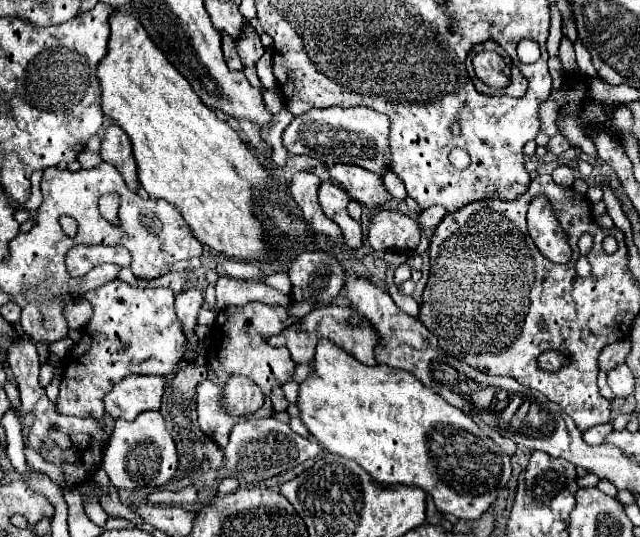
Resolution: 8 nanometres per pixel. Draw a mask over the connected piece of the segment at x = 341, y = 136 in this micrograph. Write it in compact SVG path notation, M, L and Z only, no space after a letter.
M324 108L308 110L296 116L292 124L284 130L282 142L292 154L304 154L324 162L326 166L346 162L358 164L374 174L384 174L388 170L388 128L390 120L370 108Z

